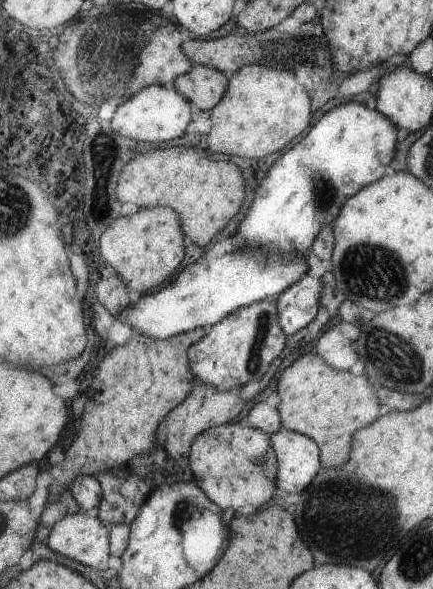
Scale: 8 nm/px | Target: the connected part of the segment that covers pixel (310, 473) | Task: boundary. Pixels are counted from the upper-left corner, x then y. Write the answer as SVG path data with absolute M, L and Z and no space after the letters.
M286 427L275 432L270 438L278 457L278 489L298 494L308 491L322 468L318 442Z

